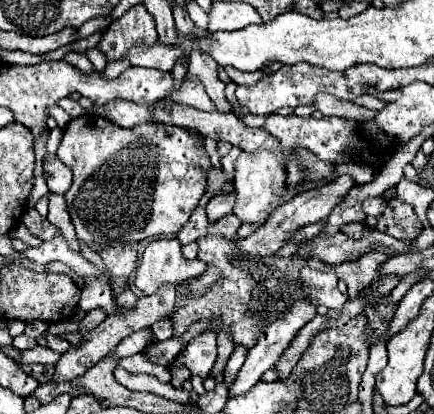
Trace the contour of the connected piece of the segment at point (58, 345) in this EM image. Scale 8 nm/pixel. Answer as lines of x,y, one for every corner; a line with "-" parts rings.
48,334
46,338
48,338
48,348
52,348
54,352
68,352
70,346
72,346
68,340
58,338
58,336
52,336
52,334

